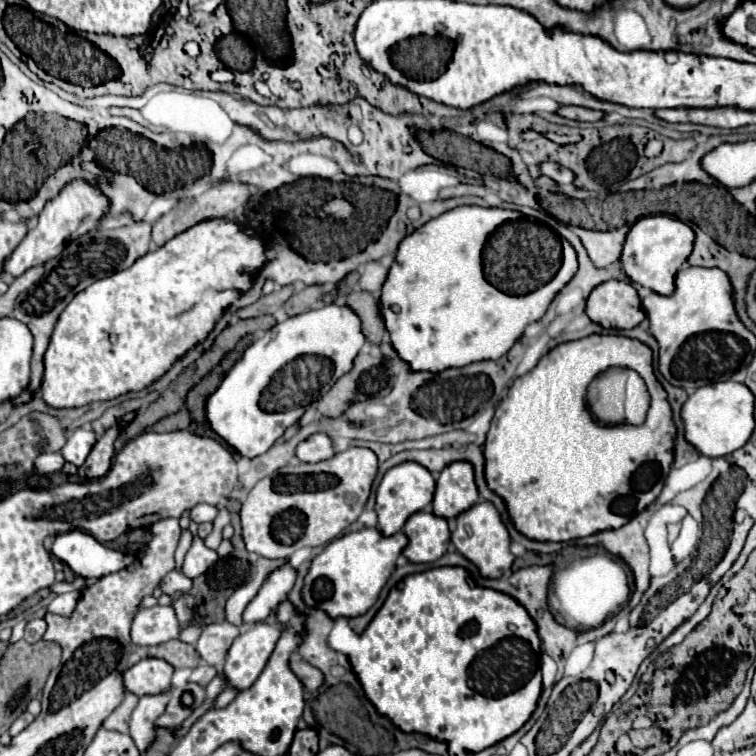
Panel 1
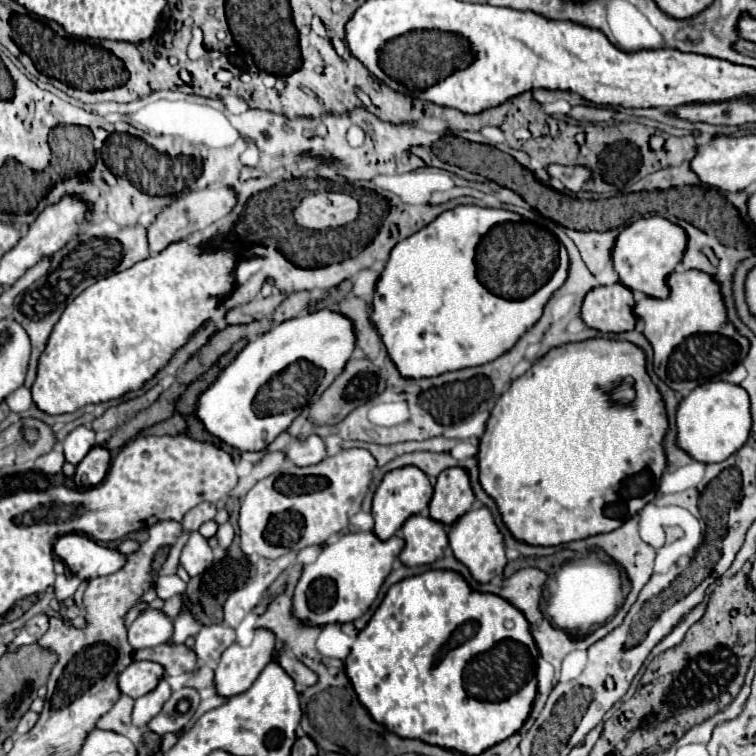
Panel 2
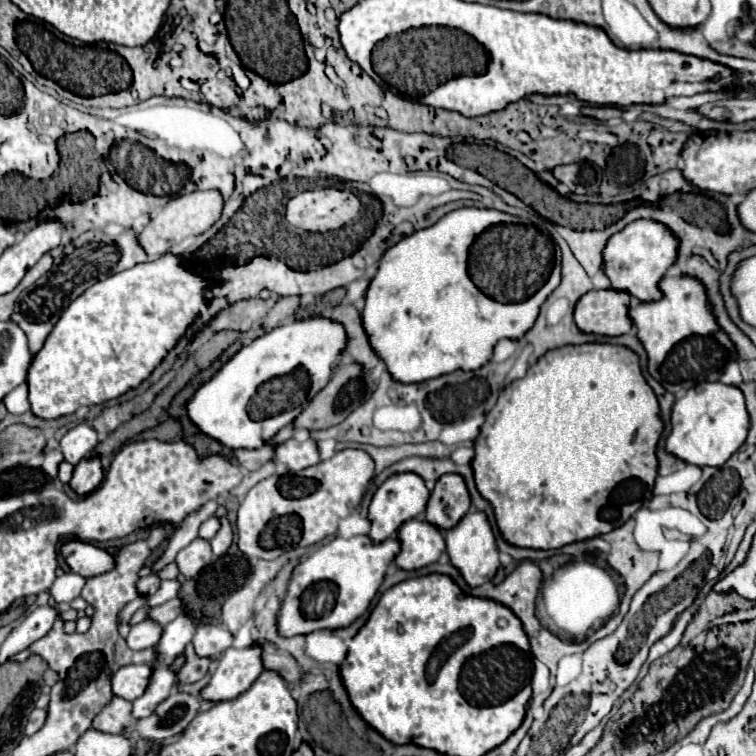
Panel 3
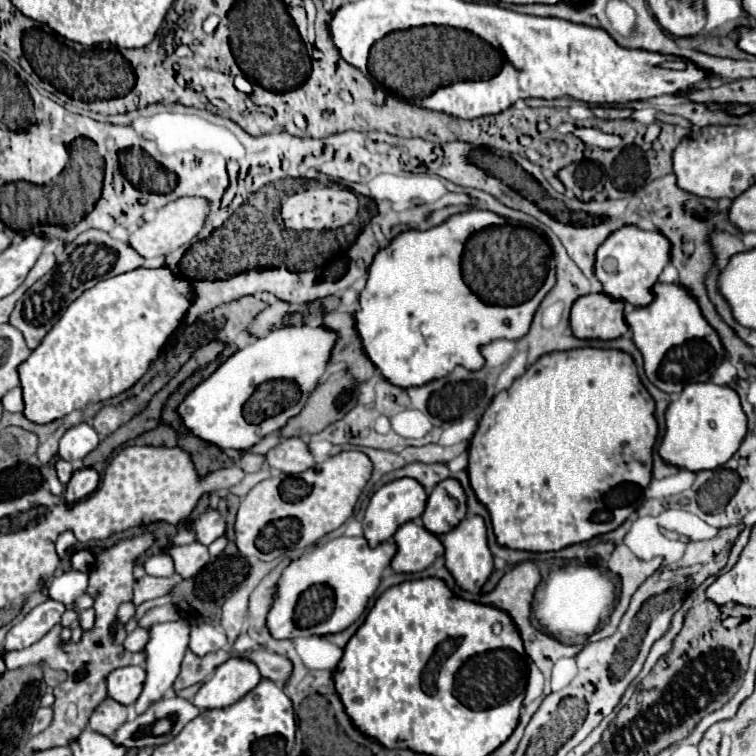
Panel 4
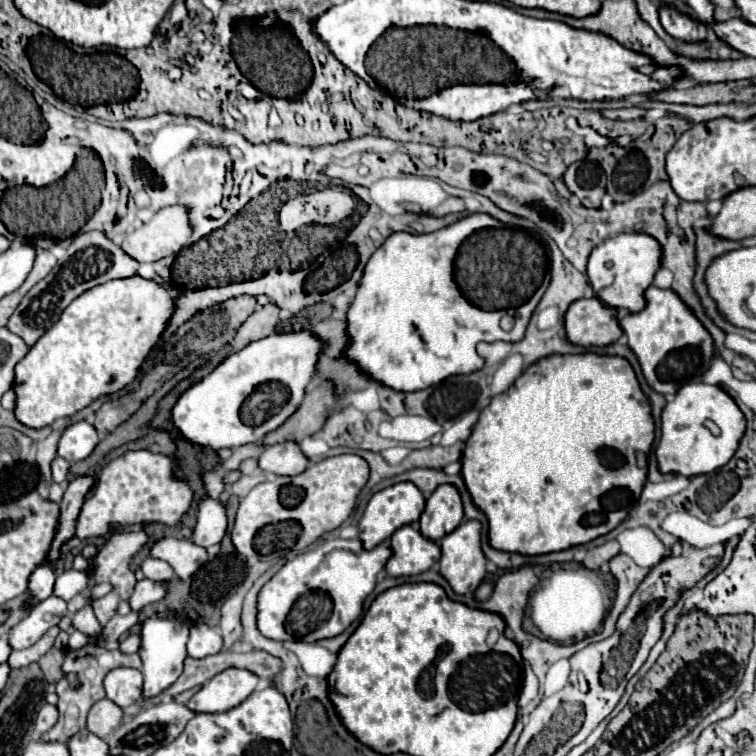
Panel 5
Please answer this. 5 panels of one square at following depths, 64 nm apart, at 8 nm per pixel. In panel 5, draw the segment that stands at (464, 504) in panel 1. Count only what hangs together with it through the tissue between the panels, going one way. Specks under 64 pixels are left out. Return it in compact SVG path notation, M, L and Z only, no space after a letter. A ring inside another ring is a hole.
M442 484L432 492L426 510L420 516L420 532L430 540L440 540L452 532L464 518L462 498L456 486Z

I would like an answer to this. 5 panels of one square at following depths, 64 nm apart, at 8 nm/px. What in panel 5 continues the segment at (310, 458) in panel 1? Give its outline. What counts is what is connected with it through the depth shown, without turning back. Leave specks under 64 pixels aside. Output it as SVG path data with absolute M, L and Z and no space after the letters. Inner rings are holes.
M282 442L268 446L266 452L258 458L258 464L266 472L296 476L308 468L310 460L304 456L304 452L296 442Z

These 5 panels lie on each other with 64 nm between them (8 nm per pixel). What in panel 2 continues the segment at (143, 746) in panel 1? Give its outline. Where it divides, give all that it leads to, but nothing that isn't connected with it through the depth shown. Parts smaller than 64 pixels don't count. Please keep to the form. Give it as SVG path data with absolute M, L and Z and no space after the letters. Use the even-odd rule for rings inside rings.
M162 680L156 690L148 692L136 700L134 712L132 712L132 724L136 728L144 730L148 726L148 722L162 710L162 706L168 698L170 698L170 686L166 680Z

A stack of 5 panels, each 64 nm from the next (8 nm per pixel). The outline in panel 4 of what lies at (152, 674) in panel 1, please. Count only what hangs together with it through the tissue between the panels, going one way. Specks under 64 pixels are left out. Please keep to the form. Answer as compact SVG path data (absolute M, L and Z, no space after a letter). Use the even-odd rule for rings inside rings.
M142 666L116 668L108 676L108 696L118 700L120 704L130 706L140 696L142 686L144 686L144 678L146 678L146 672Z

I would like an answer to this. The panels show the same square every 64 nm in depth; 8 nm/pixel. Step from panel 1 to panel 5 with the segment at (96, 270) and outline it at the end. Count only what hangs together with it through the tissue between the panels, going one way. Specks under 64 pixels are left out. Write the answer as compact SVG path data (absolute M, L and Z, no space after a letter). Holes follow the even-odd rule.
M92 230L78 234L72 244L66 248L64 256L58 260L56 268L40 280L18 304L14 314L8 320L8 328L16 332L28 346L34 346L38 338L60 320L60 314L64 308L76 300L82 292L114 278L124 278L124 276L134 276L138 270L140 262L136 262L132 256L128 256L118 244L114 244L104 232Z

